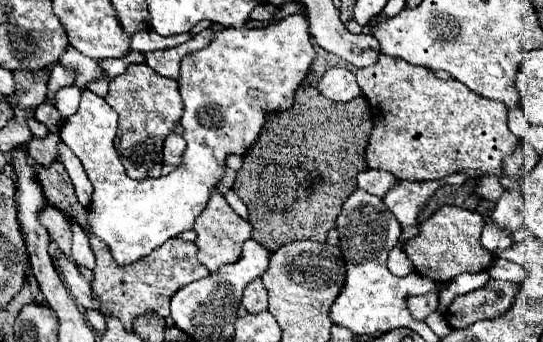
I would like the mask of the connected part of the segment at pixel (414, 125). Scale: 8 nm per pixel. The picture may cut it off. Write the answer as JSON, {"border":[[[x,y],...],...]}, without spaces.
{"border":[[[380,54],[380,60],[376,60],[376,64],[370,64],[368,68],[358,68],[356,78],[372,110],[372,132],[368,138],[368,146],[364,150],[368,168],[386,170],[400,180],[412,182],[440,180],[462,168],[472,168],[482,172],[482,177],[476,184],[476,192],[480,198],[494,202],[504,194],[504,186],[500,184],[500,178],[504,176],[502,164],[504,158],[518,148],[520,138],[508,130],[508,110],[502,102],[484,98],[468,86],[460,84],[458,80],[440,80],[432,74],[432,70],[424,66],[412,66],[404,60],[396,60],[384,54]]]}

